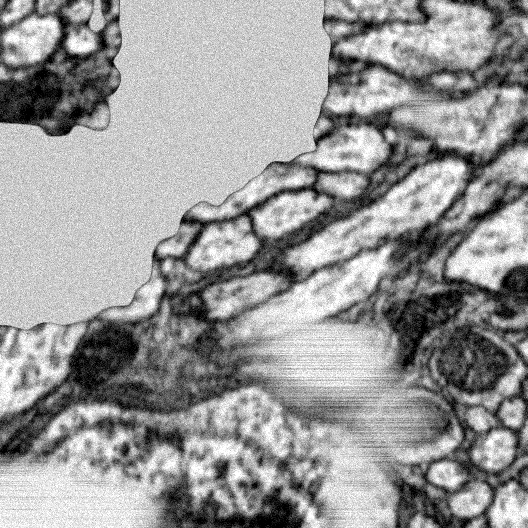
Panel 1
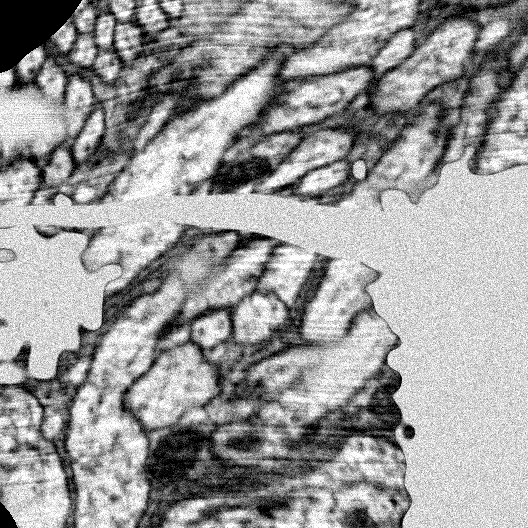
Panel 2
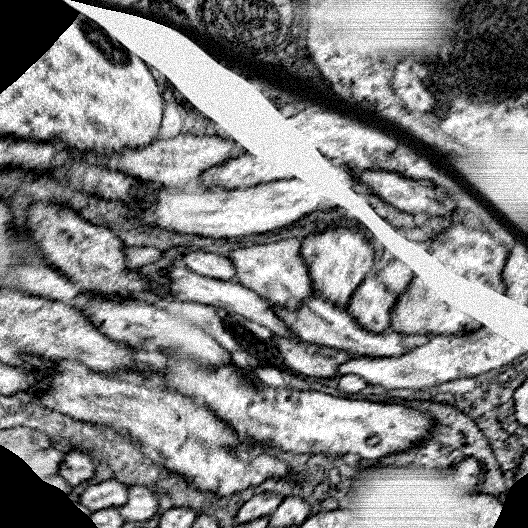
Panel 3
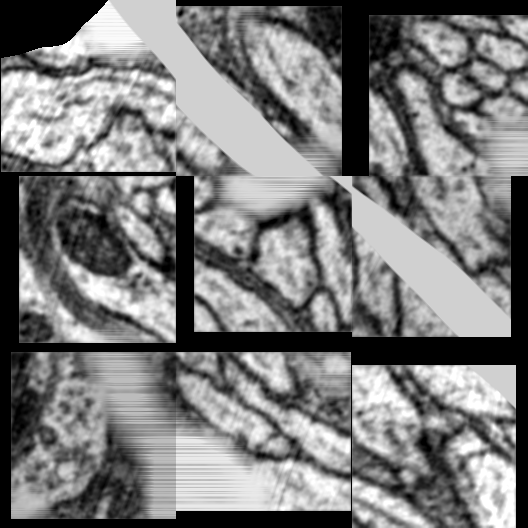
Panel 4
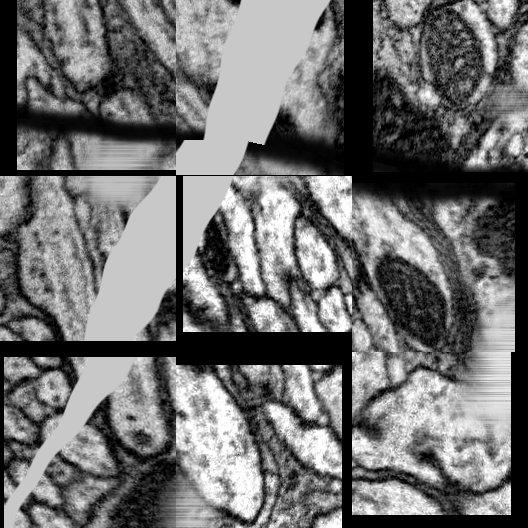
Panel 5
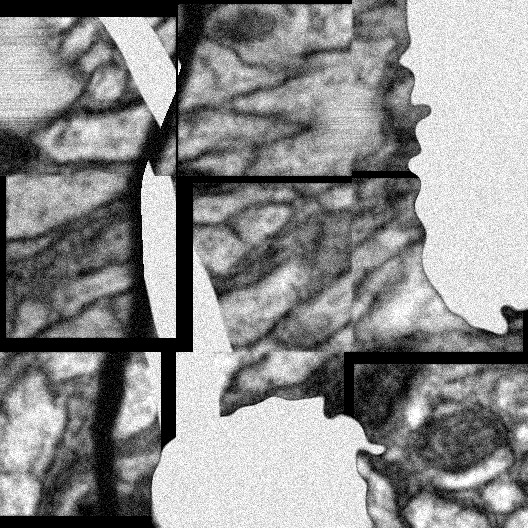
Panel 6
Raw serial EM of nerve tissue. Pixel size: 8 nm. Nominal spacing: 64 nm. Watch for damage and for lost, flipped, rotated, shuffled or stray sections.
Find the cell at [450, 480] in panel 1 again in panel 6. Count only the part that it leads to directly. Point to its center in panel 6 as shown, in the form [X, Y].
[502, 495]

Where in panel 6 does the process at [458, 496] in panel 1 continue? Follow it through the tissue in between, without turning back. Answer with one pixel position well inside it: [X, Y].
[521, 524]

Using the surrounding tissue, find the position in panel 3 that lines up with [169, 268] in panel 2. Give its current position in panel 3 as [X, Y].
[326, 380]

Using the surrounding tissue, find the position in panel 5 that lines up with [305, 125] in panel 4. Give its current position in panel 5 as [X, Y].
[223, 384]

